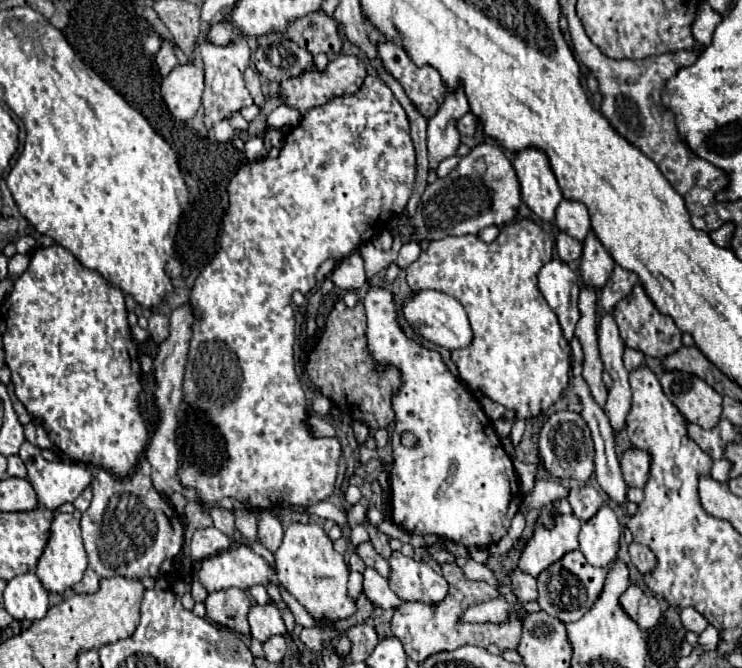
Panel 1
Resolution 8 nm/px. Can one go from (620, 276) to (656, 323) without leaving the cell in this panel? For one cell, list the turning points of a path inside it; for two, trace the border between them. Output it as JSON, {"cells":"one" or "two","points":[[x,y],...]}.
{"cells":"two","points":[[613,310],[614,307],[616,307],[616,305],[620,303],[621,300],[624,300],[633,291],[633,288],[639,283]]}

